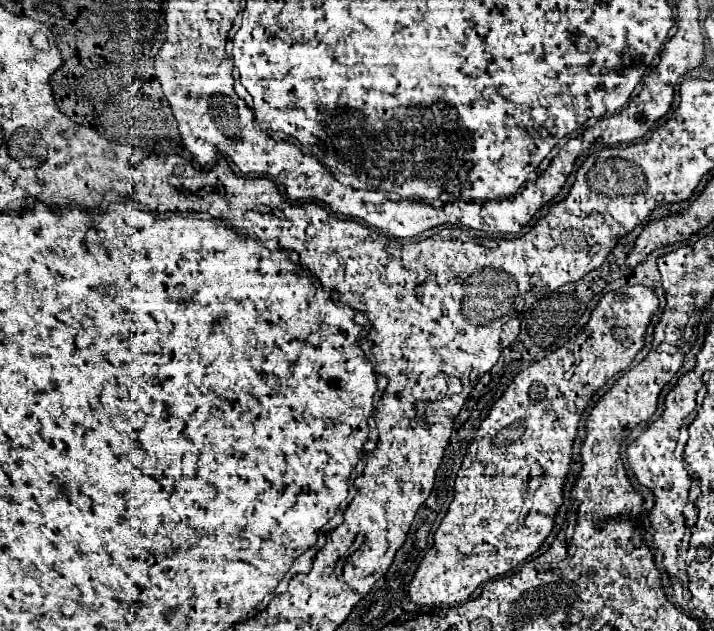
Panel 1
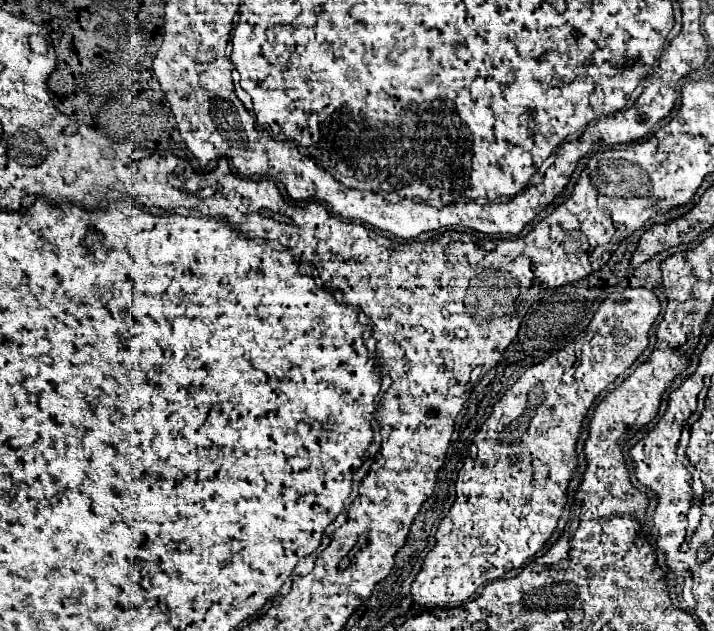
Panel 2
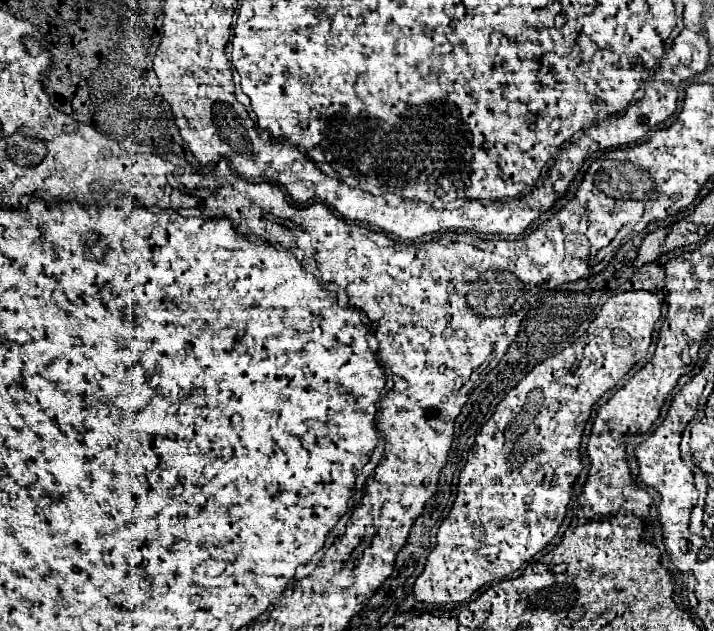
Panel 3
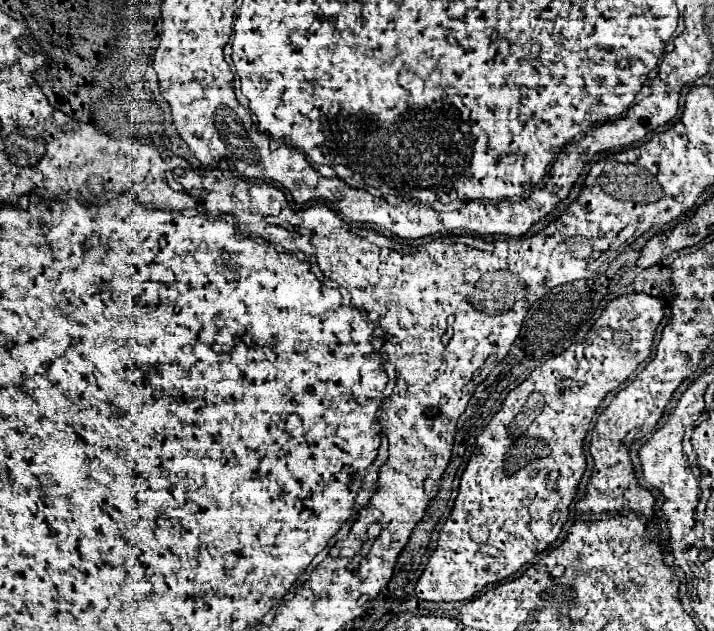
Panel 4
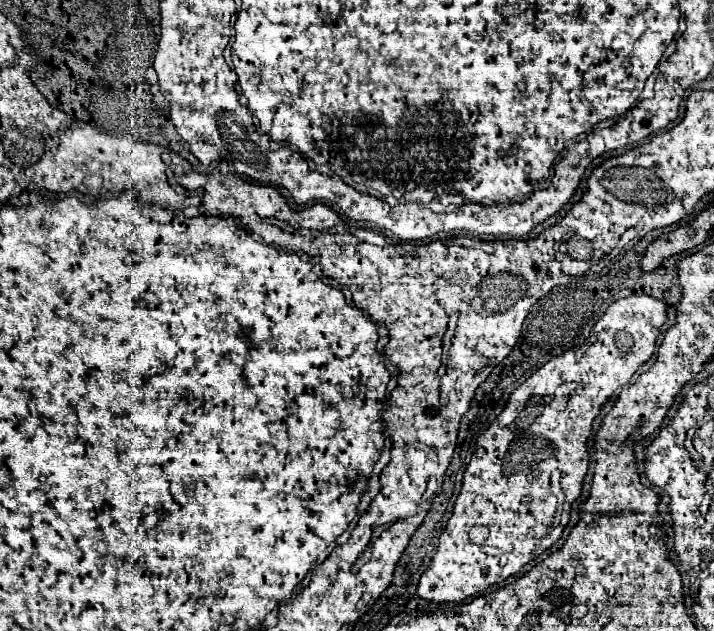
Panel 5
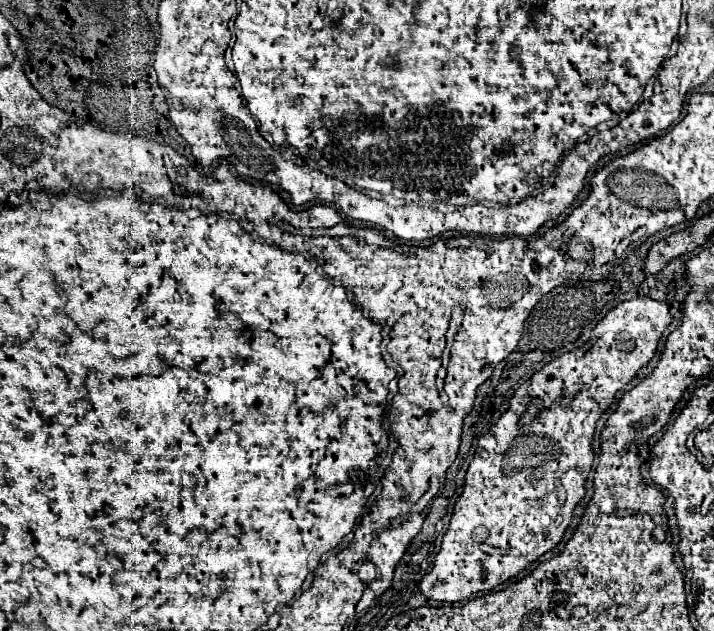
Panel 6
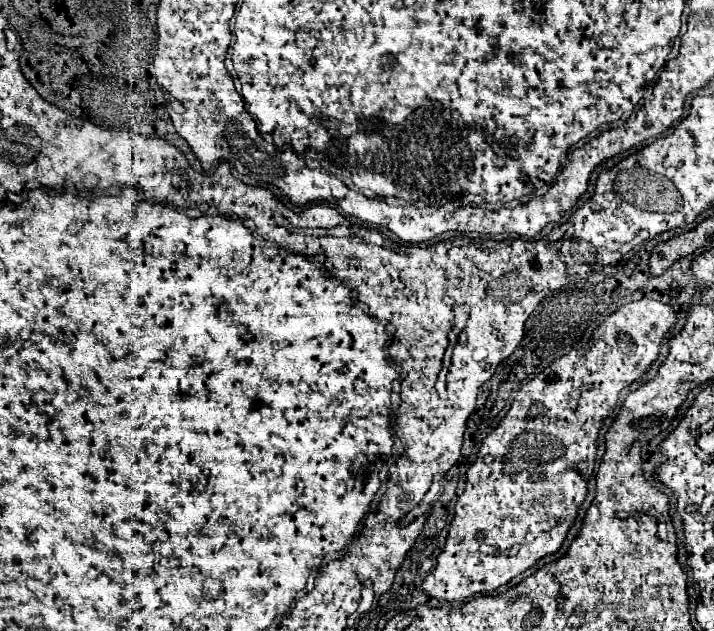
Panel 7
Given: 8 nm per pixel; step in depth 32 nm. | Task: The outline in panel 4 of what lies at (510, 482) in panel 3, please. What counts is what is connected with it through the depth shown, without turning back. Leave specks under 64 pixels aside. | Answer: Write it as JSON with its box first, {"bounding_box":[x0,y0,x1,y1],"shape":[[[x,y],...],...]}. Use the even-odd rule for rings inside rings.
{"bounding_box":[416,294,664,600],"shape":[[[650,294],[620,296],[606,306],[602,316],[590,328],[588,336],[564,352],[564,360],[546,360],[508,394],[500,412],[476,440],[476,444],[488,444],[488,448],[476,446],[476,452],[472,454],[462,474],[460,492],[454,502],[450,520],[444,524],[438,538],[438,548],[430,556],[430,562],[416,584],[416,596],[420,600],[470,600],[488,584],[504,582],[510,574],[518,572],[558,538],[564,522],[568,520],[568,506],[574,500],[580,478],[586,470],[584,436],[590,428],[590,420],[594,418],[604,396],[626,382],[638,364],[650,356],[654,334],[662,320],[664,302],[660,298]],[[554,470],[560,472],[558,488],[548,490],[548,474]]]}

